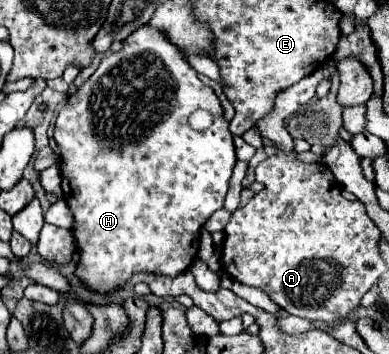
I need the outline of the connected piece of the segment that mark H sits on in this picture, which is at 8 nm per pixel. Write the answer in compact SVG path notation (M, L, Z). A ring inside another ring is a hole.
M143 25L135 33L131 33L123 49L119 53L109 53L107 57L101 59L97 71L85 81L67 101L67 105L59 111L57 123L55 123L55 141L61 149L61 175L63 175L63 197L73 213L73 237L77 245L77 269L75 275L85 283L91 291L101 293L101 295L113 295L115 291L123 289L125 283L135 275L135 273L155 273L155 275L165 275L165 277L175 277L191 267L191 263L197 259L199 251L199 229L203 223L209 219L213 211L223 207L225 193L227 193L227 183L233 173L233 165L237 163L235 157L235 147L233 147L233 135L229 131L229 123L223 117L221 103L215 95L215 91L209 85L203 85L191 69L191 65L185 61L181 51L167 41L167 37L151 27Z

